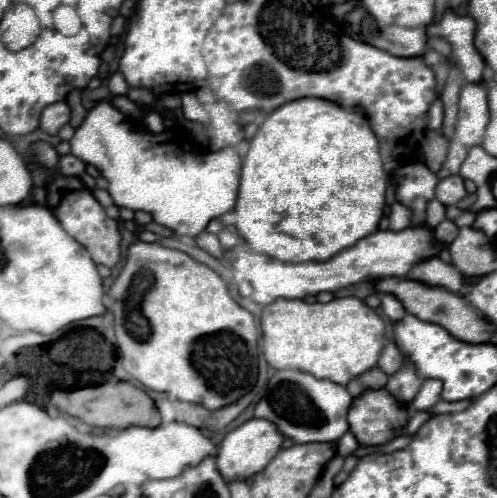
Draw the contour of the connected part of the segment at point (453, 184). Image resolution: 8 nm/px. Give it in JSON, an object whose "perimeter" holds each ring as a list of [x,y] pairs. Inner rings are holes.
{"perimeter":[[[458,174],[440,180],[436,186],[436,200],[440,200],[444,206],[458,202],[460,198],[464,198],[464,194],[466,194],[464,180]]]}

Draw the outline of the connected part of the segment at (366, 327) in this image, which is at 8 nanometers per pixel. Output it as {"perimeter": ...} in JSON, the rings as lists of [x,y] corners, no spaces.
{"perimeter":[[[280,298],[262,312],[262,352],[274,370],[290,368],[346,386],[378,364],[384,348],[384,320],[358,298],[336,298],[328,304]]]}

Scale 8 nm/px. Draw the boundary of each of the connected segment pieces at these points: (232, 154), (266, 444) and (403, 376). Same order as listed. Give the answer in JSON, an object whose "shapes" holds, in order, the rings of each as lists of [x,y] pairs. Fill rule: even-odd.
{"shapes":[[[[100,102],[88,112],[70,140],[70,148],[74,156],[96,166],[108,178],[108,192],[116,206],[150,212],[154,222],[172,228],[178,236],[198,236],[212,218],[232,210],[238,194],[242,160],[234,148],[202,158],[180,158],[176,144],[164,144],[156,136],[132,126],[108,102]]],[[[252,418],[248,422],[244,422],[242,426],[238,426],[236,430],[228,432],[222,440],[222,444],[218,446],[218,456],[216,456],[216,468],[222,474],[224,482],[236,482],[236,480],[248,480],[254,474],[262,472],[268,462],[274,458],[274,454],[280,450],[282,446],[282,434],[278,434],[278,430],[274,430],[272,422],[260,420],[260,418]]],[[[402,366],[402,370],[398,370],[398,374],[388,378],[386,390],[402,404],[402,406],[410,406],[412,400],[416,398],[416,394],[422,388],[422,380],[418,378],[418,374],[414,374],[414,370],[410,370],[410,366]]]]}

